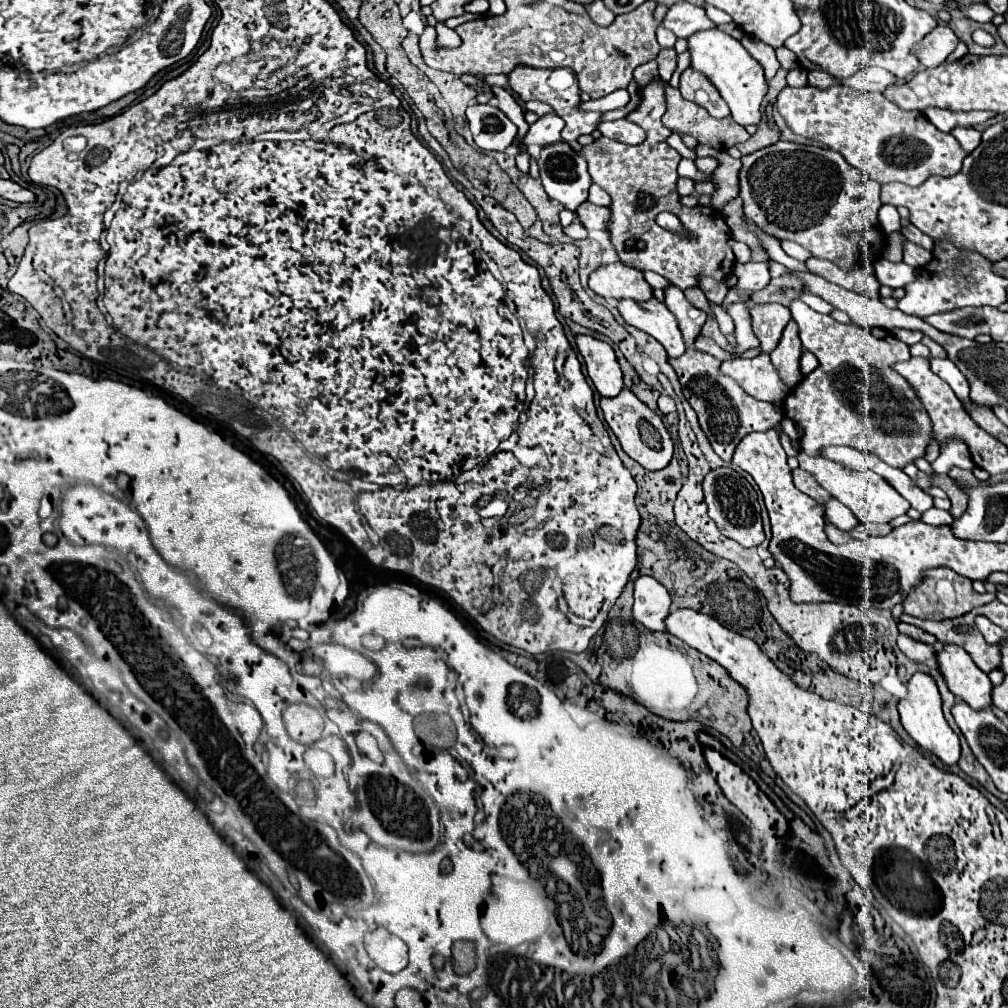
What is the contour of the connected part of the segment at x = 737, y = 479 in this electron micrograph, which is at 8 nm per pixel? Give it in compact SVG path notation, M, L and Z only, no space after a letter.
M721 466L711 470L703 480L703 492L705 492L705 504L709 508L709 518L717 524L717 528L731 540L739 542L741 546L757 546L765 540L763 528L761 528L761 514L759 514L759 502L753 486L731 466Z

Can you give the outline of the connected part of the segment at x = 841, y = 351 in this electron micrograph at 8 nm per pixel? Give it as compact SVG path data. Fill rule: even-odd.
M793 300L789 308L791 318L799 326L803 348L819 360L819 366L783 400L785 416L803 428L799 438L801 452L819 456L823 448L841 444L875 454L883 462L899 468L923 458L933 440L931 418L919 406L919 398L915 398L915 390L907 386L907 380L891 370L895 362L911 358L909 346L893 334L875 338L863 326L841 324L831 316L811 310L801 300Z

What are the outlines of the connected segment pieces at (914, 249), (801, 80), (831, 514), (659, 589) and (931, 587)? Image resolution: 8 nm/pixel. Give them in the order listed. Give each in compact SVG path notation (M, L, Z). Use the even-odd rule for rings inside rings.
M905 240L905 252L903 252L903 262L905 264L919 268L919 266L925 266L929 260L931 260L931 252L927 252L927 250L923 250L923 248Z
M795 66L793 70L789 70L787 84L789 86L807 86L807 70L803 70L801 66Z
M829 498L825 502L825 516L827 516L827 520L831 524L835 524L839 530L845 530L845 532L851 530L857 524L853 512L847 506L843 506L839 500L835 500L835 498Z
M639 576L633 580L633 618L649 630L665 630L663 618L669 614L671 596L655 578Z
M941 566L941 568L931 568L925 572L923 576L923 582L905 598L903 602L903 608L905 608L905 614L909 616L915 616L915 618L929 618L929 620L947 620L947 618L957 618L959 614L965 614L969 610L973 610L975 606L981 606L981 604L987 604L991 600L995 600L997 596L995 594L979 594L973 590L971 586L971 580L969 578L963 578L961 574L957 574L955 570L947 568L947 566ZM939 582L951 582L951 588L949 586L943 586Z

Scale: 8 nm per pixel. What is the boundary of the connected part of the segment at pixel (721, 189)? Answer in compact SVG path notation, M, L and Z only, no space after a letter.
M703 144L697 145L696 154L698 157L711 156L719 160L719 166L712 176L716 191L711 198L711 206L721 212L723 206L739 194L738 174L742 167L741 160L729 156L727 152L721 152L711 146L703 146Z

